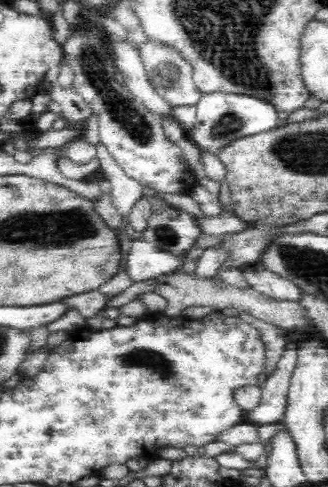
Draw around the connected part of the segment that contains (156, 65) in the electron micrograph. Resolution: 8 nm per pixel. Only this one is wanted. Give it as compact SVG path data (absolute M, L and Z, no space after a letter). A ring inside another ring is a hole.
M148 37L139 44L139 52L151 88L169 105L169 108L196 105L202 96L194 84L194 68L177 48L169 46L169 43L162 43L155 38Z

